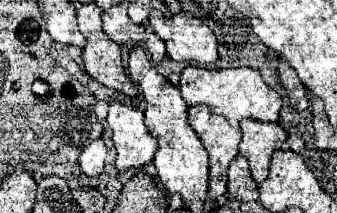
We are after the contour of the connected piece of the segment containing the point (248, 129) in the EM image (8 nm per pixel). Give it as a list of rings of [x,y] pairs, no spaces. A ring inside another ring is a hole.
[[[243,120],[241,122],[243,140],[239,144],[239,152],[249,160],[251,174],[257,184],[261,184],[269,172],[269,160],[275,150],[279,150],[287,132],[275,122],[259,122],[259,120]]]

